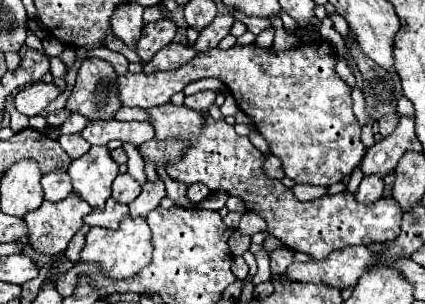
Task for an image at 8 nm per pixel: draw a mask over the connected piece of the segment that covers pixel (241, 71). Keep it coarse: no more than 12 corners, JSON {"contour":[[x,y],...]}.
{"contour":[[324,39],[210,49],[118,75],[124,107],[216,77],[294,183],[328,187],[366,155]]}

